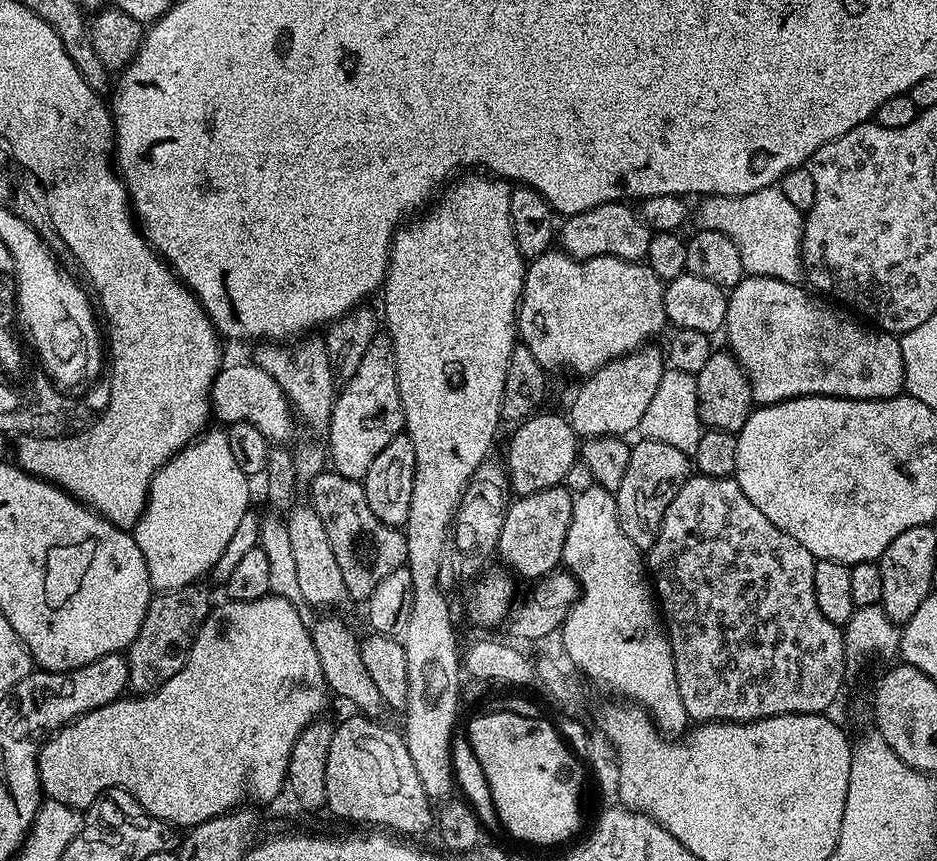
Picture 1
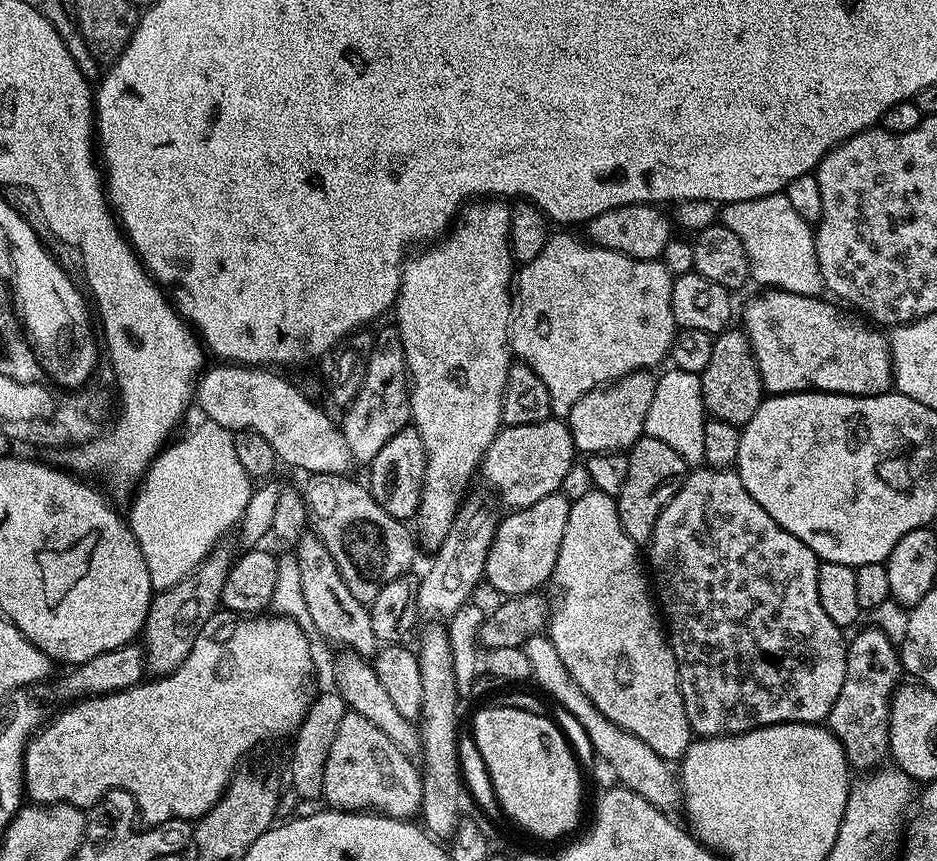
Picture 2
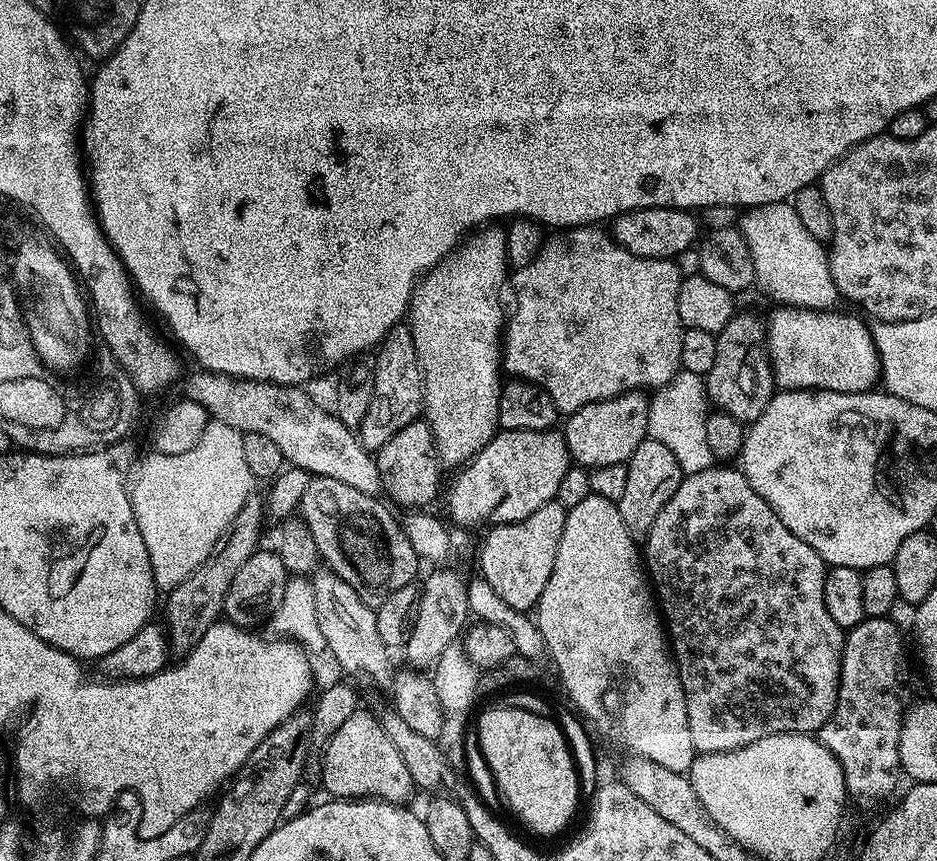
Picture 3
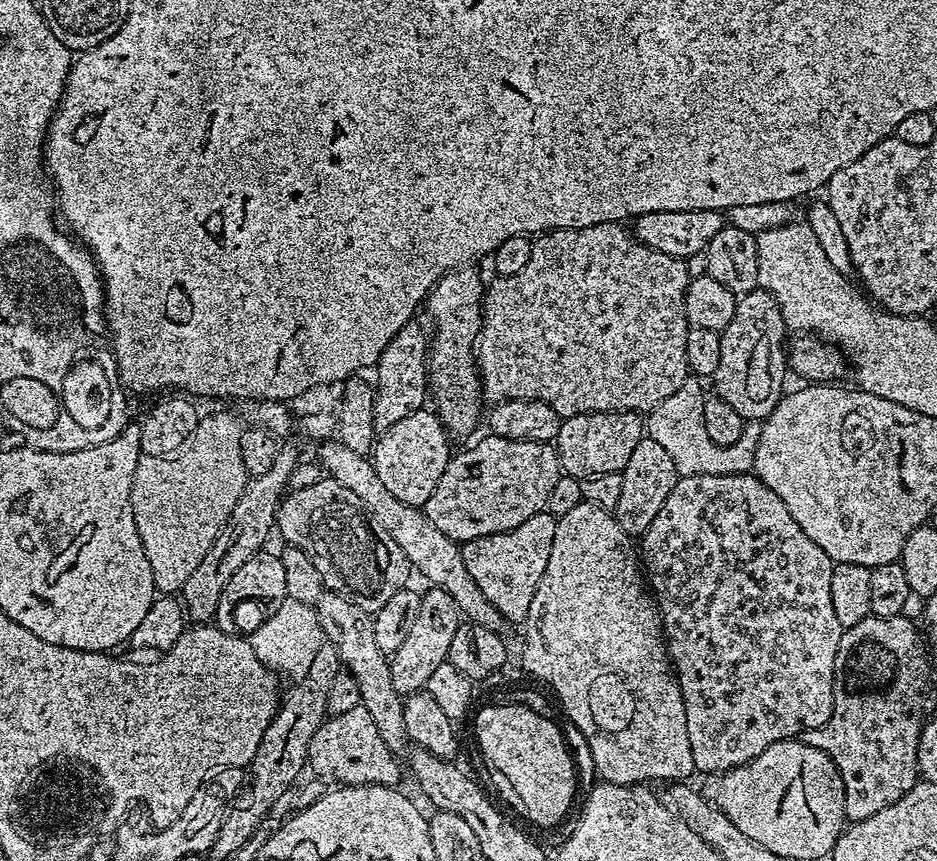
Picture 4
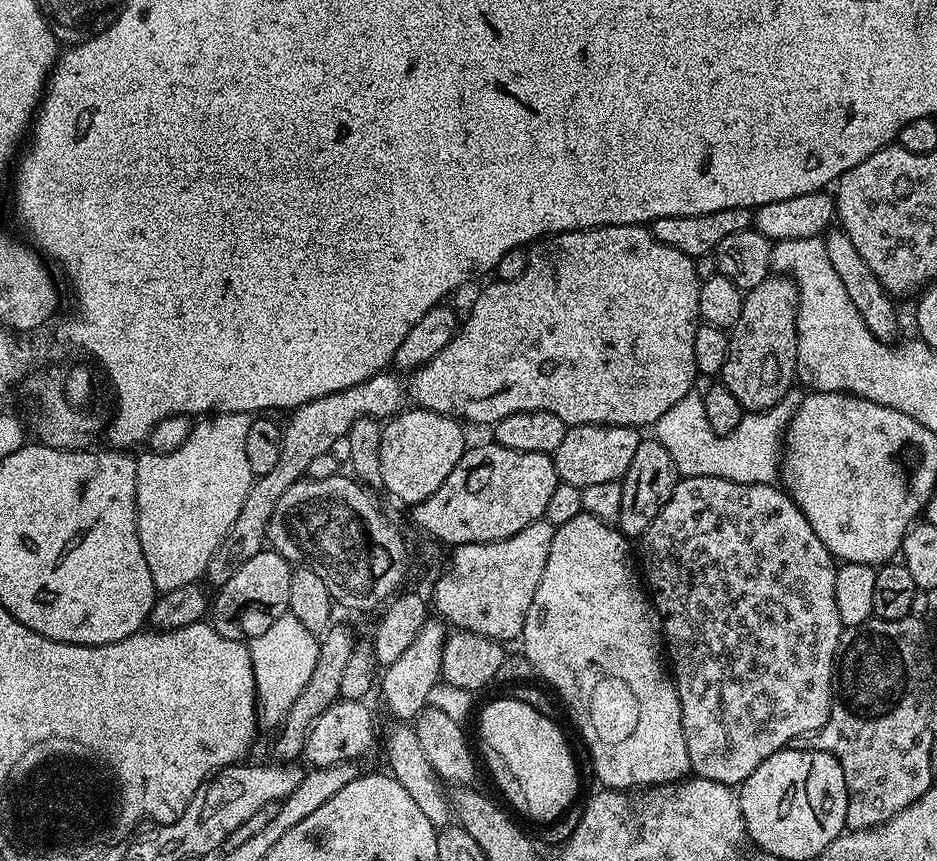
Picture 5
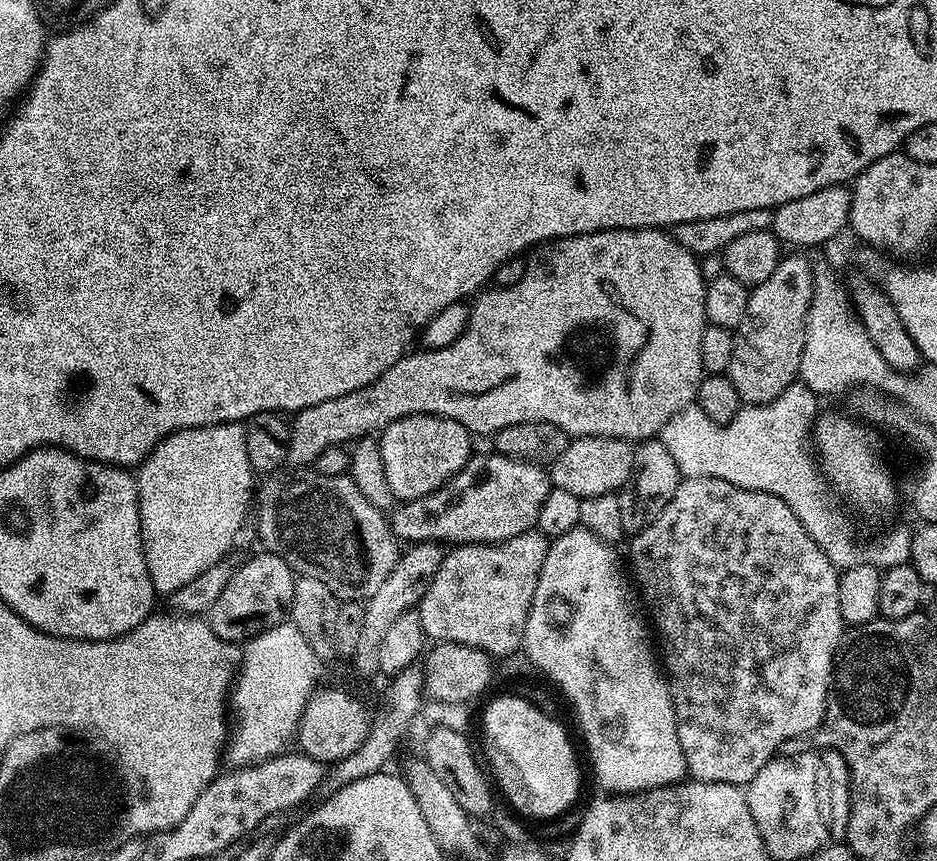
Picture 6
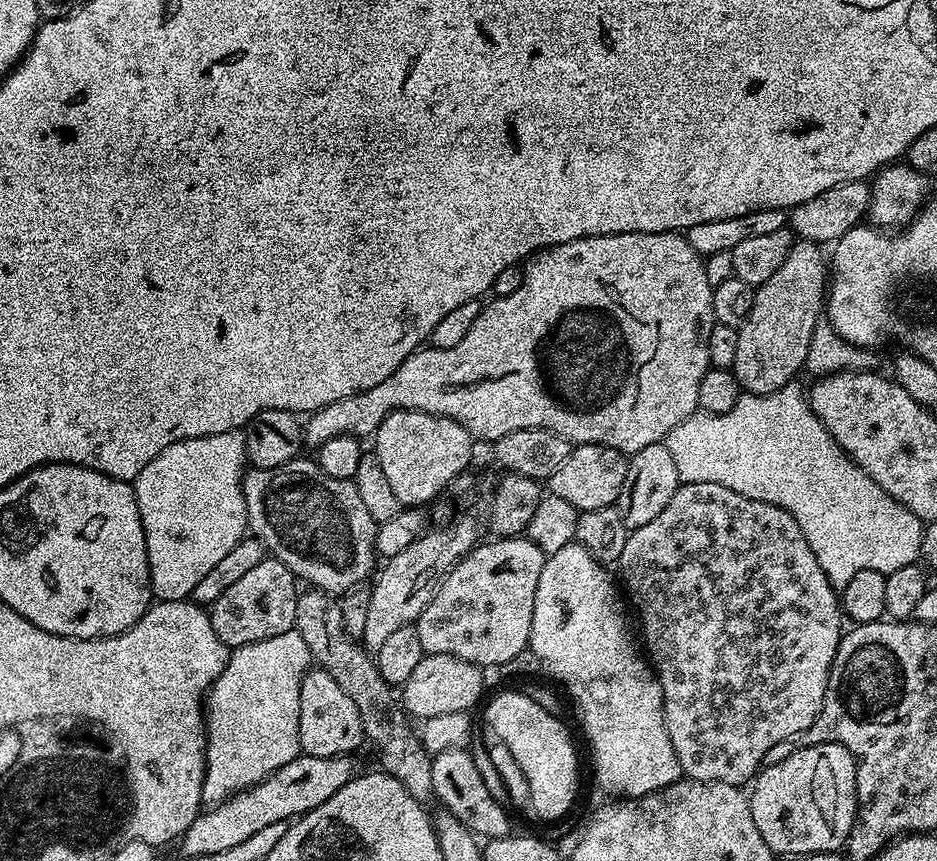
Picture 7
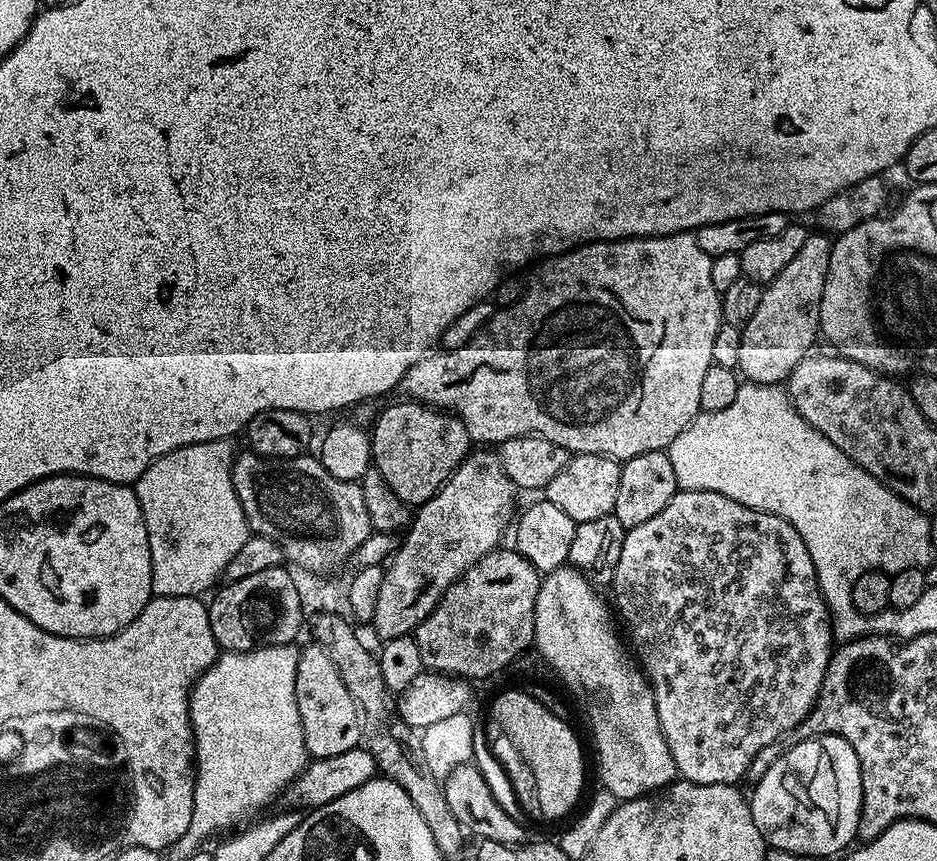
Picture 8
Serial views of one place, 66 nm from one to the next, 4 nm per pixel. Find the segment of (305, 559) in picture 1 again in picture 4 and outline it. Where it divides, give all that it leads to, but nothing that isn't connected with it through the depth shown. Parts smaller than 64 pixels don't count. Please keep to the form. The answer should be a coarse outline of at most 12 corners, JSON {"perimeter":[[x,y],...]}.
{"perimeter":[[325,591],[314,605],[324,639],[362,690],[382,742],[410,748],[405,697],[378,650],[373,613]]}

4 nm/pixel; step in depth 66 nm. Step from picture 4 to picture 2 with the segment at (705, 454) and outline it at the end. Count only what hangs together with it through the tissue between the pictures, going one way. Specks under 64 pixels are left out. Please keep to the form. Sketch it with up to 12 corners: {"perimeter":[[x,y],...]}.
{"perimeter":[[697,373],[656,381],[644,435],[703,465],[706,413]]}

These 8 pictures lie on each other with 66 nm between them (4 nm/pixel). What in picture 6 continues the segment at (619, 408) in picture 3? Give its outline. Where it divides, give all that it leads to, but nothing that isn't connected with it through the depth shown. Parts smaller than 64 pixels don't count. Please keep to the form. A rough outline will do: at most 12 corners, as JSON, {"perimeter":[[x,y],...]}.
{"perimeter":[[605,436],[569,439],[552,487],[580,501],[619,493],[635,447]]}

